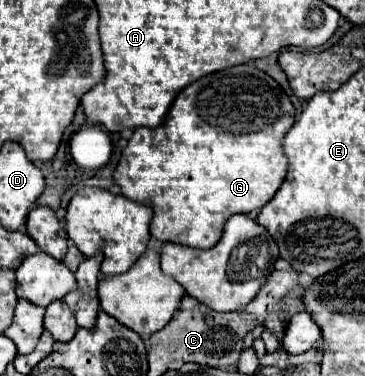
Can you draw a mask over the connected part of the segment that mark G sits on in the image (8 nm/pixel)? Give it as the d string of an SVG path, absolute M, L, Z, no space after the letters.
M237 65L231 69L223 69L211 75L201 77L199 81L191 83L189 87L185 87L173 101L163 125L159 129L147 129L147 127L137 127L133 133L133 139L129 139L127 147L121 153L119 165L113 173L115 183L121 187L121 193L137 203L143 203L147 207L153 209L153 221L151 221L151 235L163 243L179 243L179 245L187 245L187 247L195 247L195 249L209 249L213 247L223 233L223 225L225 221L235 215L235 213L249 213L253 209L261 209L267 201L271 201L271 197L277 193L277 189L281 187L285 175L287 175L287 155L283 151L283 137L285 133L293 127L295 123L295 107L289 101L289 95L281 89L281 85L269 77L267 73L259 71L257 67L251 65Z

